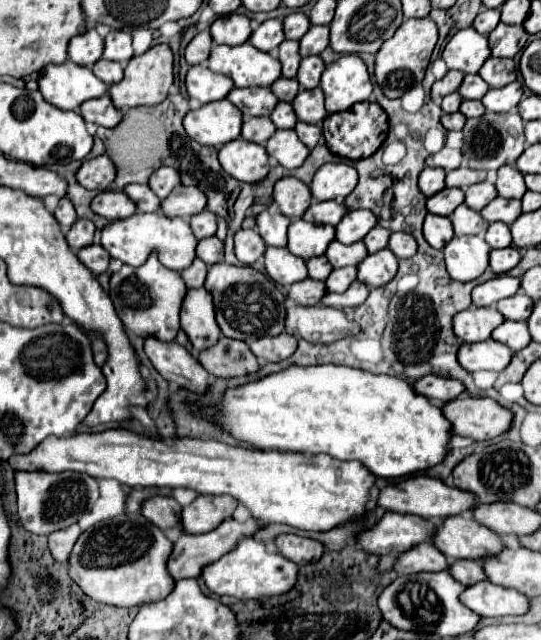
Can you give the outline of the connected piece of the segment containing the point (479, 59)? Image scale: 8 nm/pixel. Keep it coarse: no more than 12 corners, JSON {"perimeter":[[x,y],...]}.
{"perimeter":[[473,27],[455,33],[443,51],[447,67],[477,73],[489,55]]}

